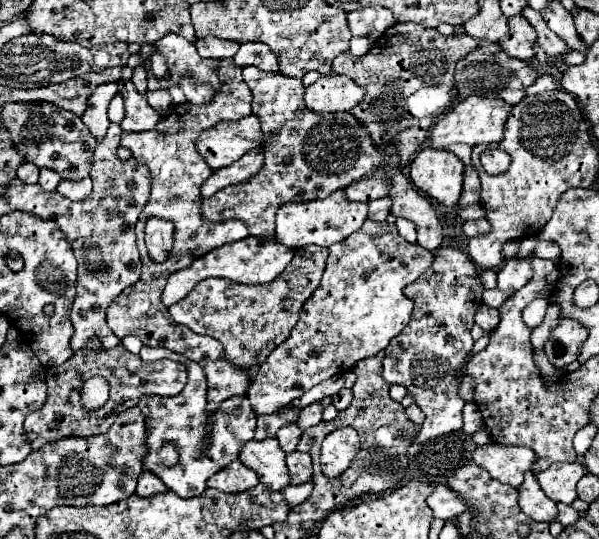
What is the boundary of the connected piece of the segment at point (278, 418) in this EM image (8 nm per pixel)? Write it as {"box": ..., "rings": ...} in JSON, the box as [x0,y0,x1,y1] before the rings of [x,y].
{"box":[256,409,300,439],"rings":[[[288,409],[284,413],[272,413],[272,415],[262,415],[258,417],[258,427],[256,427],[256,439],[268,439],[268,437],[276,437],[276,431],[286,425],[286,423],[294,423],[298,419],[300,409]]]}

